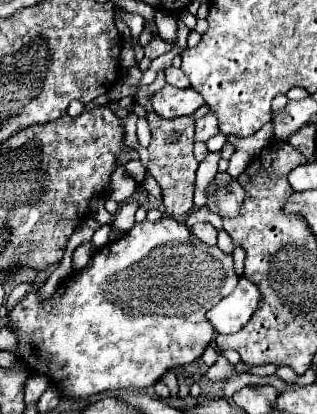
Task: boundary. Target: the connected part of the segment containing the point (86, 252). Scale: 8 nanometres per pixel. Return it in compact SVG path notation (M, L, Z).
M88 241L80 245L73 254L73 269L74 270L81 270L88 264L90 258L91 258L91 246L92 242Z

